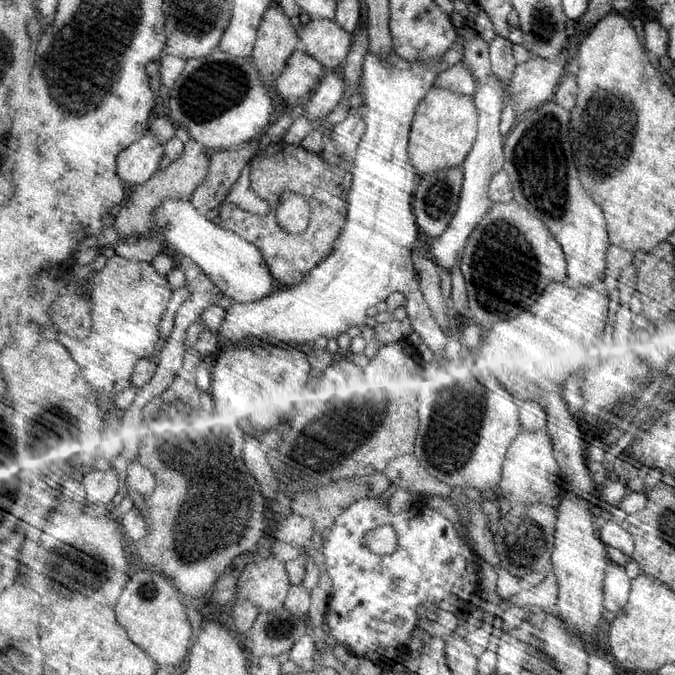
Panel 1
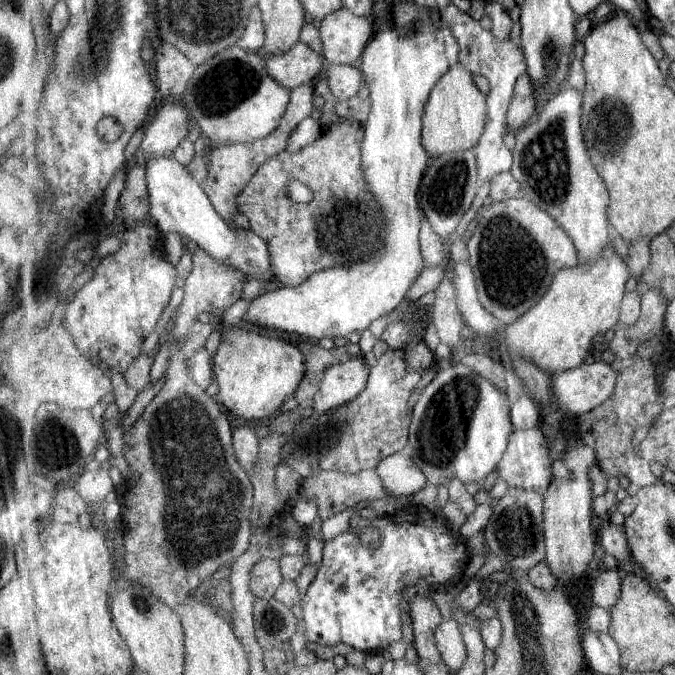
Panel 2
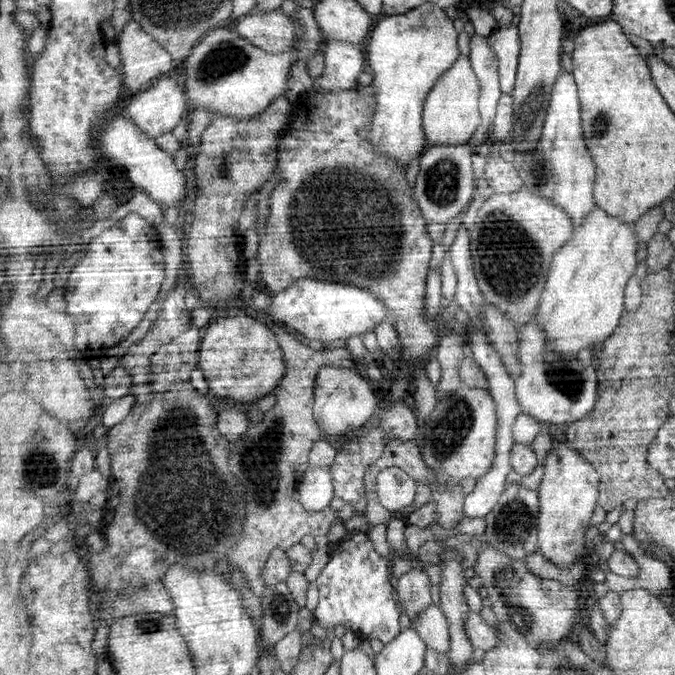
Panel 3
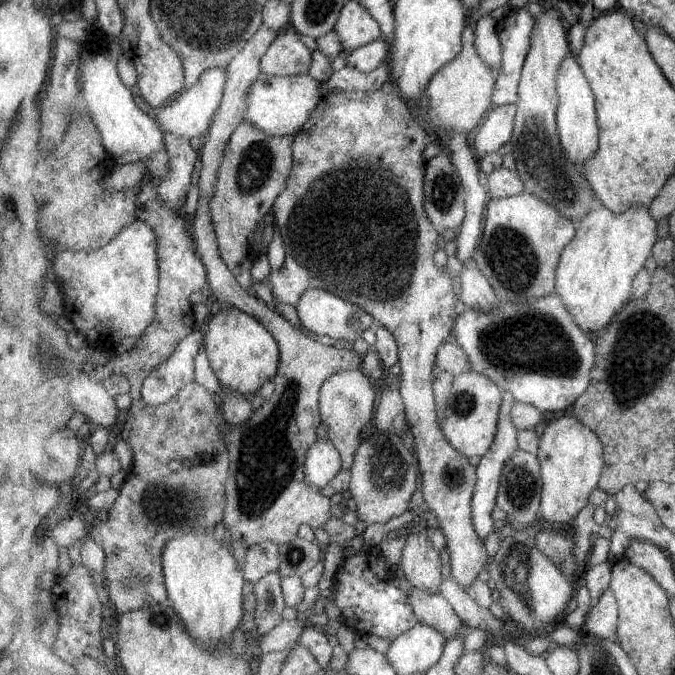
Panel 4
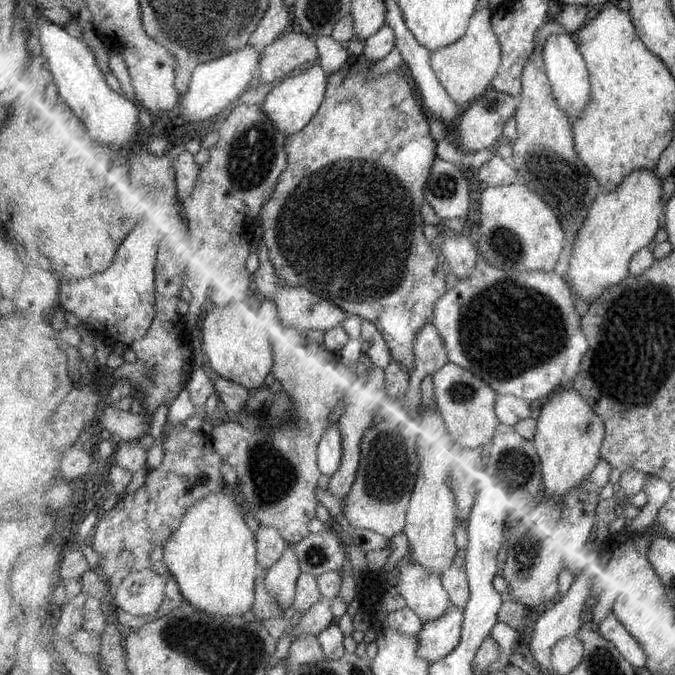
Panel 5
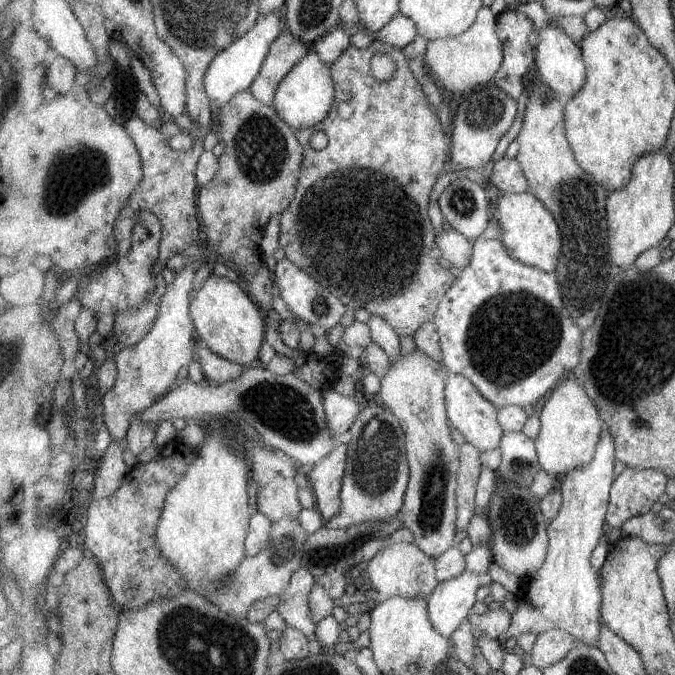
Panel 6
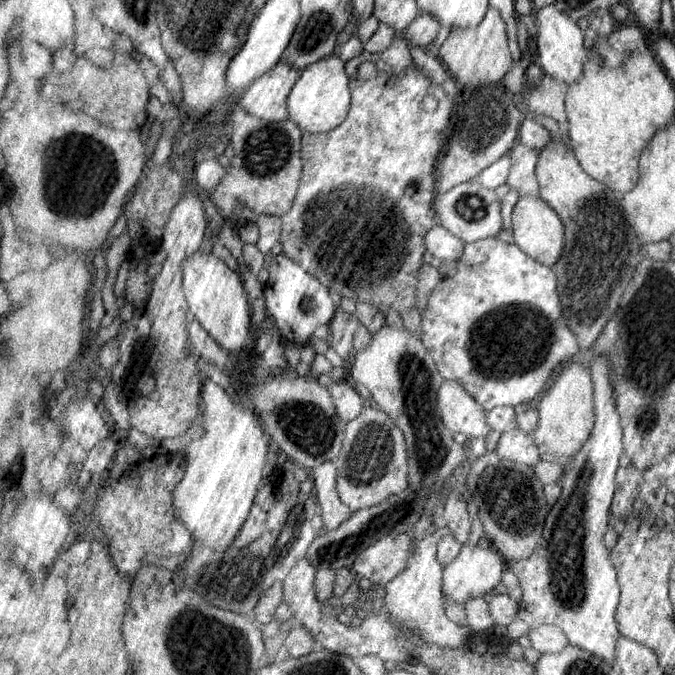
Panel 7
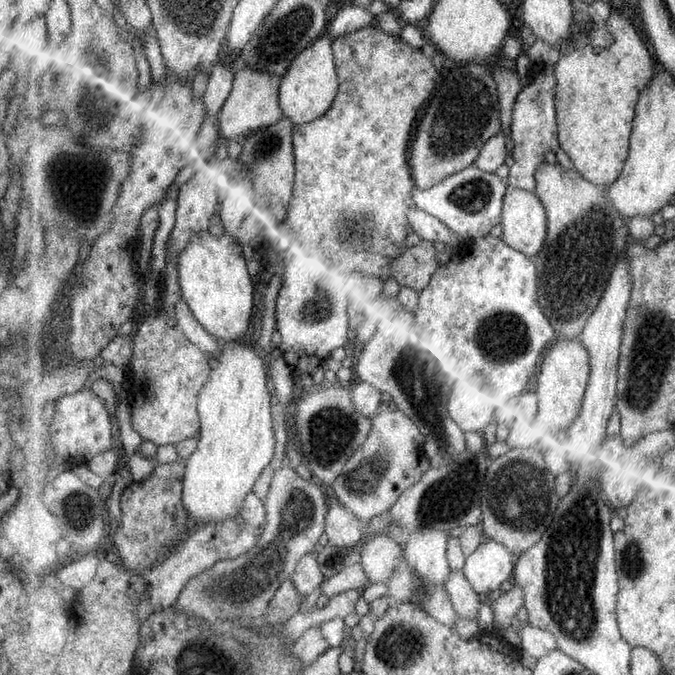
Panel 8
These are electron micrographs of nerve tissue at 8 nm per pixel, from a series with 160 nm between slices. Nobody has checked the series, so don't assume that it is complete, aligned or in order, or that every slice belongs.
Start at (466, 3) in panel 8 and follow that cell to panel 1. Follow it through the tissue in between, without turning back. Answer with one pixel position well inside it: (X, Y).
(445, 130)

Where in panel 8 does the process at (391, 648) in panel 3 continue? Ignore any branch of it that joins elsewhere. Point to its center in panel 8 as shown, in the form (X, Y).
(492, 566)

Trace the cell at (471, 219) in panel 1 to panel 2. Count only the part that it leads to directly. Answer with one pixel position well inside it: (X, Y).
(502, 62)

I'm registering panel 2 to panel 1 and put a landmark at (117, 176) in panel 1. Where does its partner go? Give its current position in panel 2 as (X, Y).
(122, 175)

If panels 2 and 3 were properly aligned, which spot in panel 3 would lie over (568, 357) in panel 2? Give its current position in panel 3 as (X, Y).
(564, 366)

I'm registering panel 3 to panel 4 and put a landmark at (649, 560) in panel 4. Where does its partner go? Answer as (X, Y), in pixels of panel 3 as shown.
(650, 574)

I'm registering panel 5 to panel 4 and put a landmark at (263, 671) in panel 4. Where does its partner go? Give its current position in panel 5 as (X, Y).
(274, 667)

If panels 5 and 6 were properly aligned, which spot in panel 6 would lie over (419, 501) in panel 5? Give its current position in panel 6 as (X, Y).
(413, 497)

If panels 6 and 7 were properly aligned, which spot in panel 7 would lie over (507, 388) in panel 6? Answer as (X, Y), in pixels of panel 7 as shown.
(501, 392)

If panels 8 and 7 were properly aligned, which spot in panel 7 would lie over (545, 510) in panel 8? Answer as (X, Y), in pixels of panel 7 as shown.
(540, 507)

